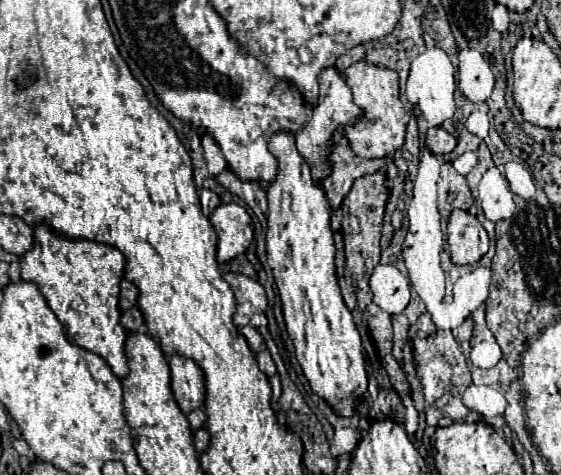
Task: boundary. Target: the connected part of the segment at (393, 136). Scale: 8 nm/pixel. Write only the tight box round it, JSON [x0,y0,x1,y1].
[343,61,409,159]

